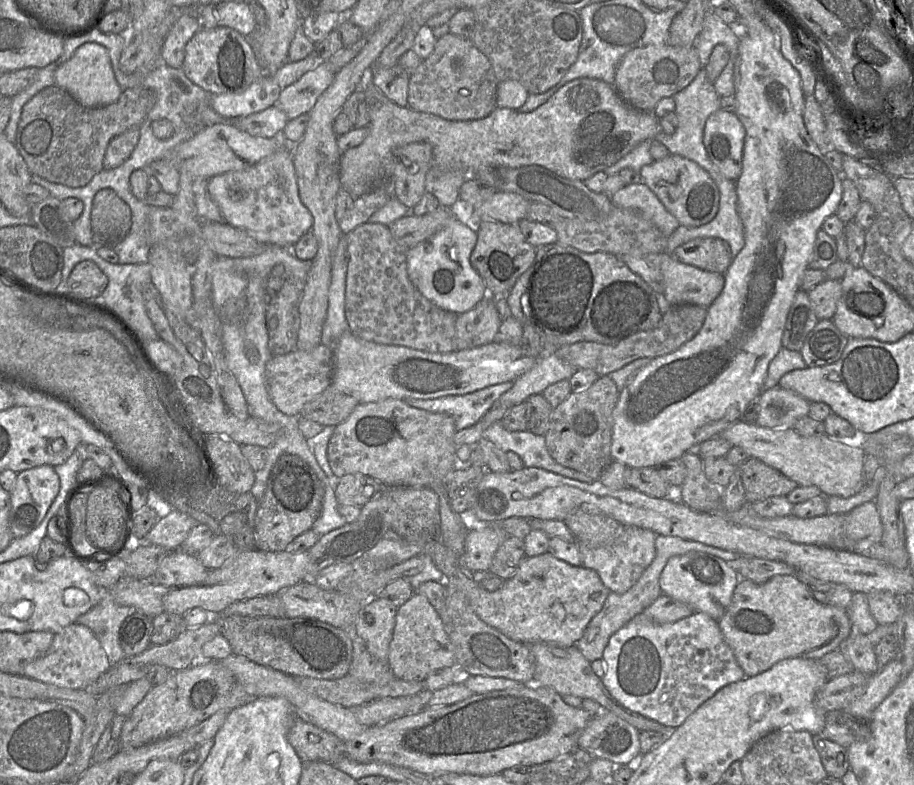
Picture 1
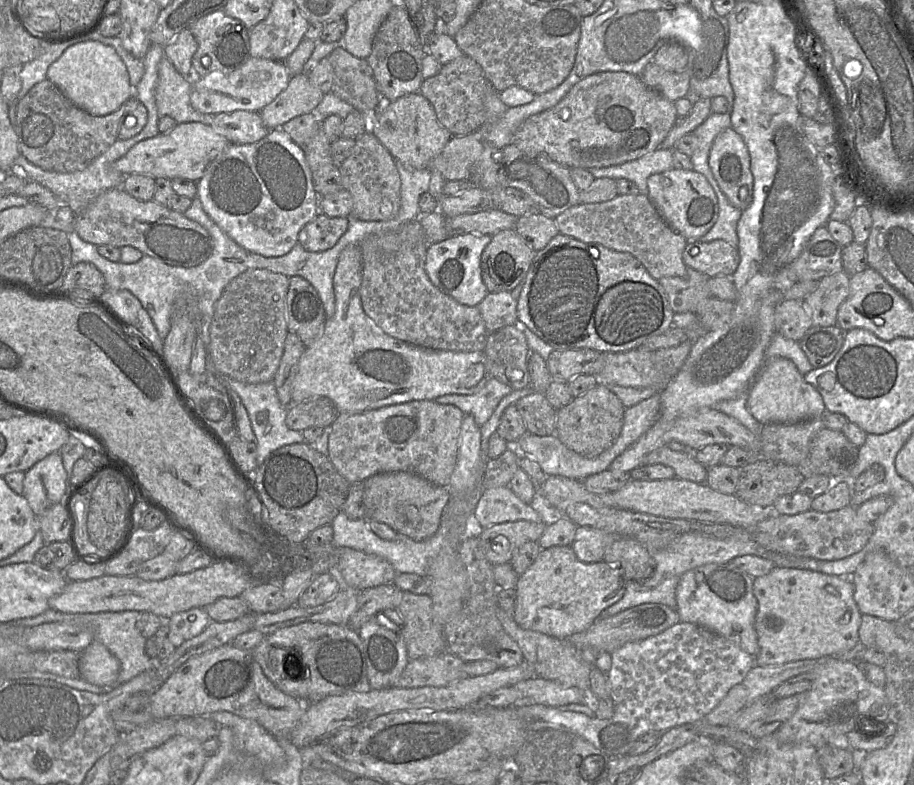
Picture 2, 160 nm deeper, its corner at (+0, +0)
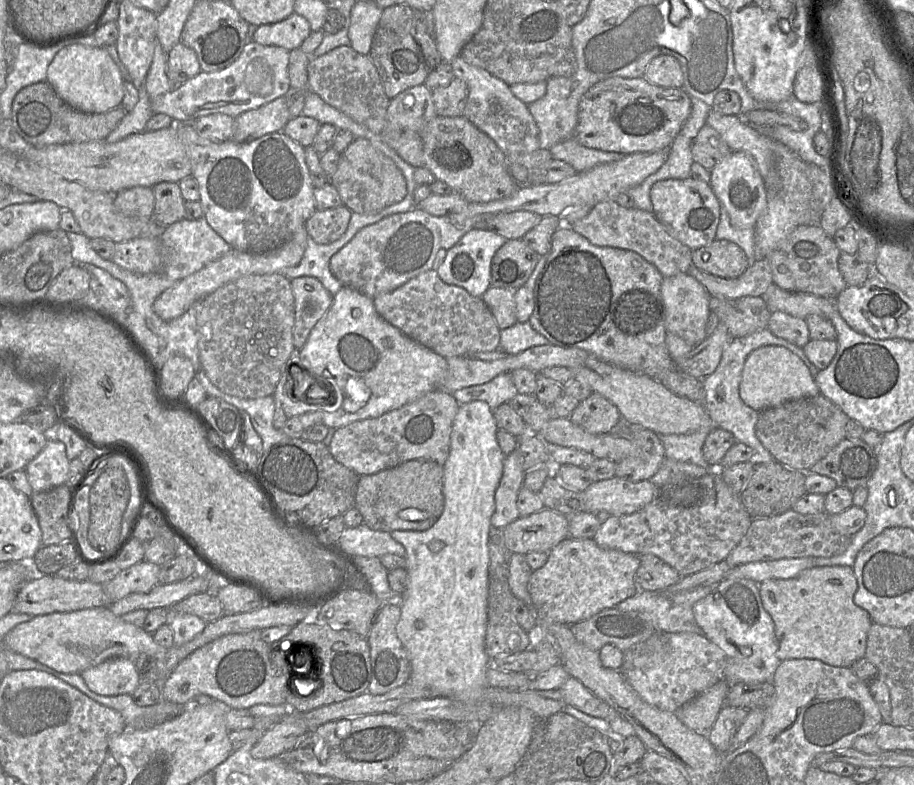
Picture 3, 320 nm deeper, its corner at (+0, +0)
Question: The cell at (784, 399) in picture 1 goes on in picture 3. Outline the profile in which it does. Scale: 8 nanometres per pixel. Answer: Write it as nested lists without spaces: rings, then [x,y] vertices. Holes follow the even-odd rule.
[[[762,346],[747,357],[740,383],[740,397],[750,408],[761,412],[789,400],[820,394],[815,378],[803,361],[783,346]]]

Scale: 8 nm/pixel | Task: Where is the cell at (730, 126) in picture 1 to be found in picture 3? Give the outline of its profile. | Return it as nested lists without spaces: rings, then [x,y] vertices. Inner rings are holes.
[[[732,151],[710,170],[710,176],[713,193],[718,201],[724,204],[732,226],[754,228],[758,218],[767,207],[768,195],[753,160],[743,152]]]

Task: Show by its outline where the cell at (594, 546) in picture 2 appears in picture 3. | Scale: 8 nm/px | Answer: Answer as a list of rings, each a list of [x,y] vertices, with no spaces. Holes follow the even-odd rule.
[[[710,471],[701,477],[675,476],[659,487],[657,496],[649,504],[635,513],[602,516],[602,523],[593,540],[604,549],[618,550],[633,555],[652,554],[684,577],[725,560],[746,535],[752,520],[739,494],[734,493],[724,482],[719,471]]]

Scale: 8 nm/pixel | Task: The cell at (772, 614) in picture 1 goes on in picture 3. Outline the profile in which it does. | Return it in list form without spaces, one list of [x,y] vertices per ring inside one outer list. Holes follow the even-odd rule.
[[[812,567],[793,578],[769,579],[758,584],[762,605],[774,623],[778,642],[776,656],[780,661],[809,658],[831,666],[850,667],[865,656],[867,635],[873,622],[868,612],[854,603],[858,585],[852,567]]]

